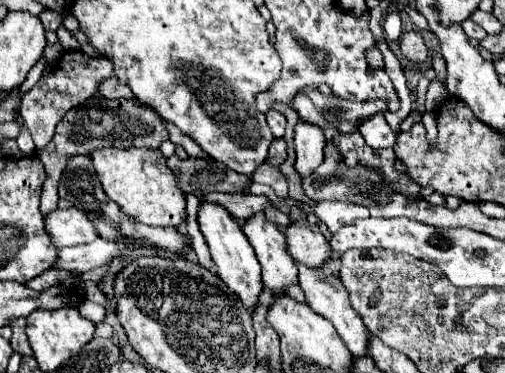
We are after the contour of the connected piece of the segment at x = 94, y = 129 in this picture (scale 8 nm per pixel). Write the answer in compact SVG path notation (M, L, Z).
M92 96L84 104L68 110L66 116L56 126L52 142L42 150L34 150L34 154L42 160L46 168L46 180L42 186L42 204L40 204L42 214L48 214L48 210L56 210L58 206L58 180L66 168L68 158L104 146L136 146L136 148L142 146L158 150L164 140L168 140L168 130L164 132L162 118L152 108L132 98L110 100L102 96Z

